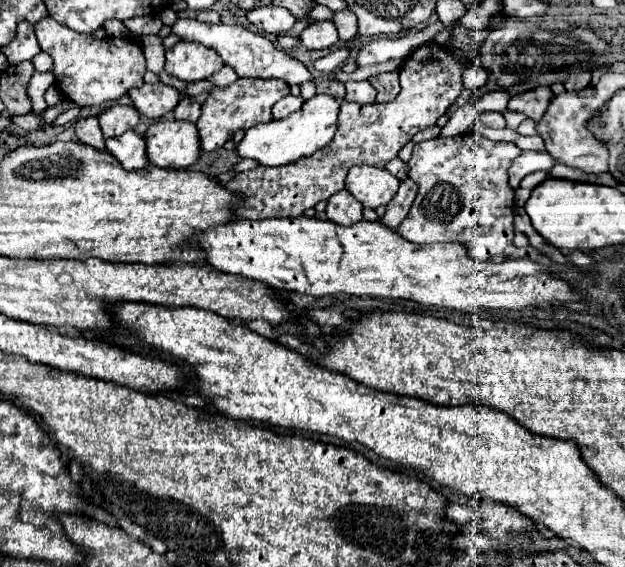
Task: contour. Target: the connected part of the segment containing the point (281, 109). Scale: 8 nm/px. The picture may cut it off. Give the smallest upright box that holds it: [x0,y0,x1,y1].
[272,94,304,120]

